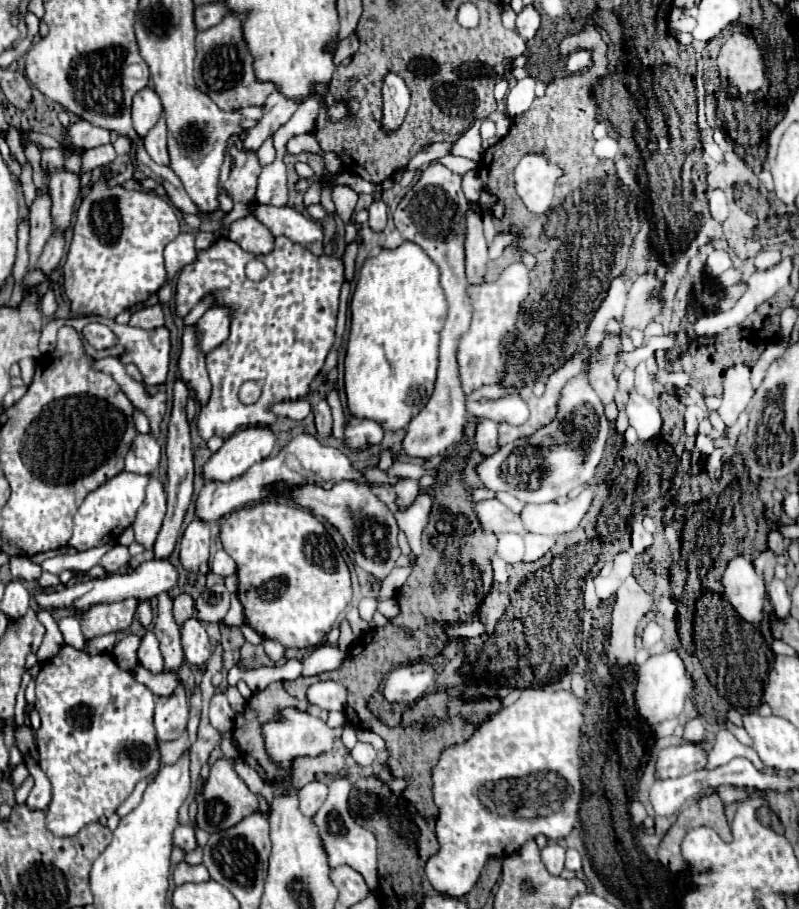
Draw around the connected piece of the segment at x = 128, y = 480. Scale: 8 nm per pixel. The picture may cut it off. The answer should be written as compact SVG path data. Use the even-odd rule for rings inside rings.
M120 472L112 480L108 480L106 484L102 484L94 492L90 492L74 516L74 534L68 542L68 546L76 548L76 550L88 550L94 546L114 544L118 540L120 532L134 522L136 510L144 502L144 490L146 490L148 480L150 480L150 476Z

